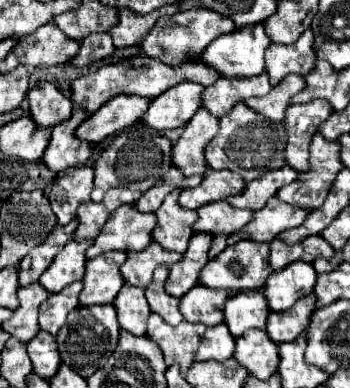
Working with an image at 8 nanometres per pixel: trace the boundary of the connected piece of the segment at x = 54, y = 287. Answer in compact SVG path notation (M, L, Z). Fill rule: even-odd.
M70 239L68 245L58 253L56 261L42 273L40 285L48 293L58 293L66 285L80 281L84 275L84 265L86 265L86 249L92 245L92 241L74 241Z

